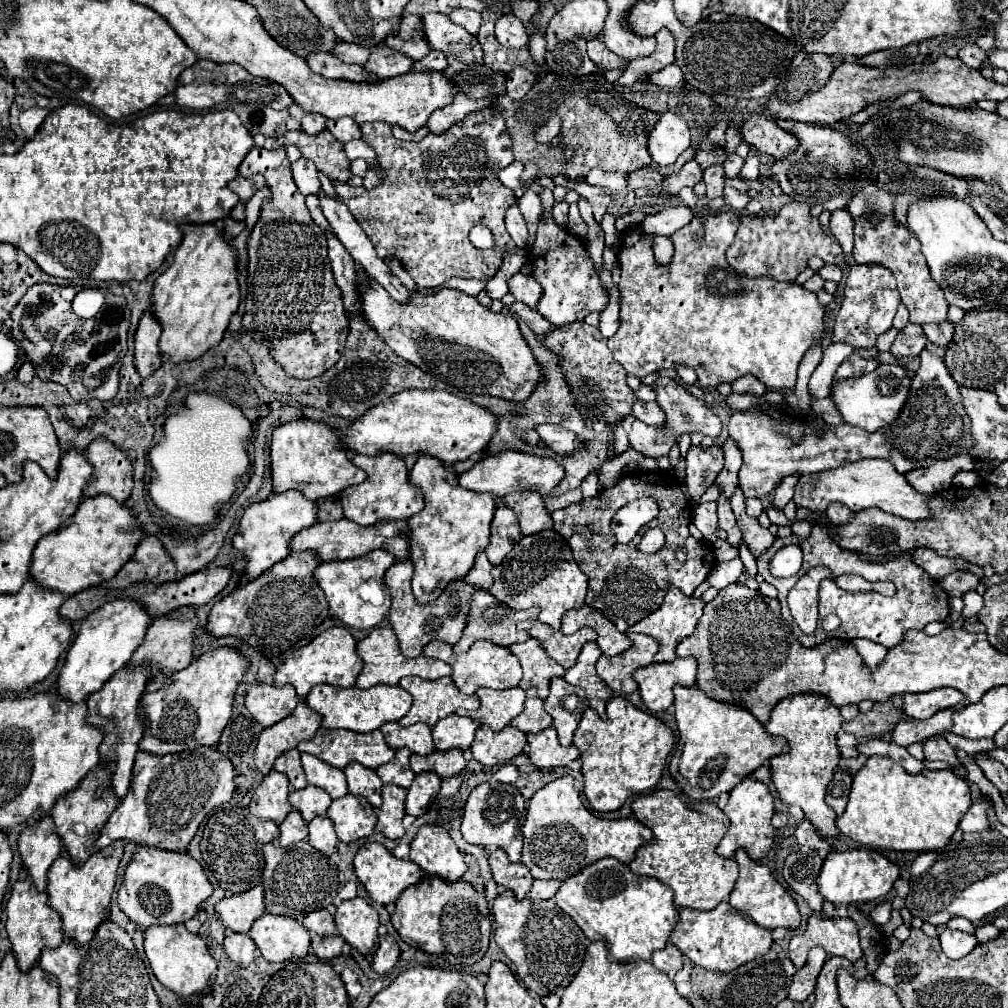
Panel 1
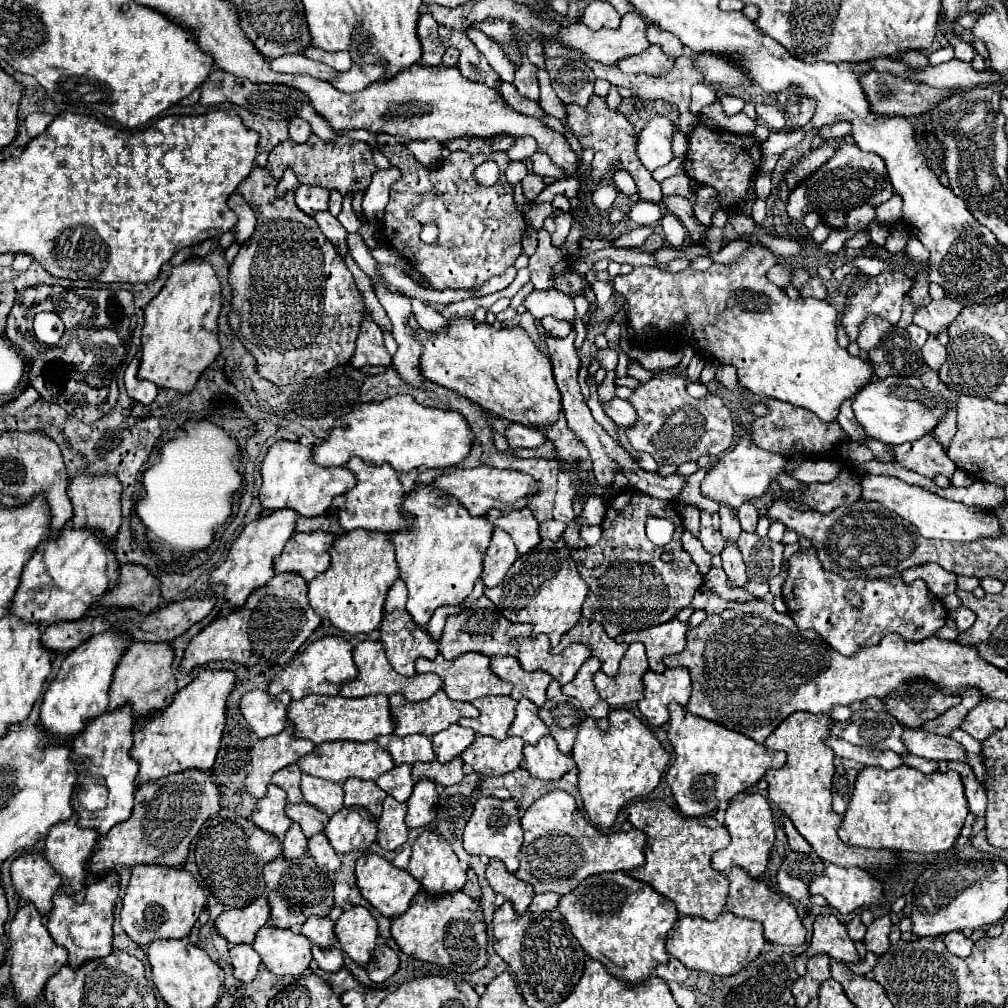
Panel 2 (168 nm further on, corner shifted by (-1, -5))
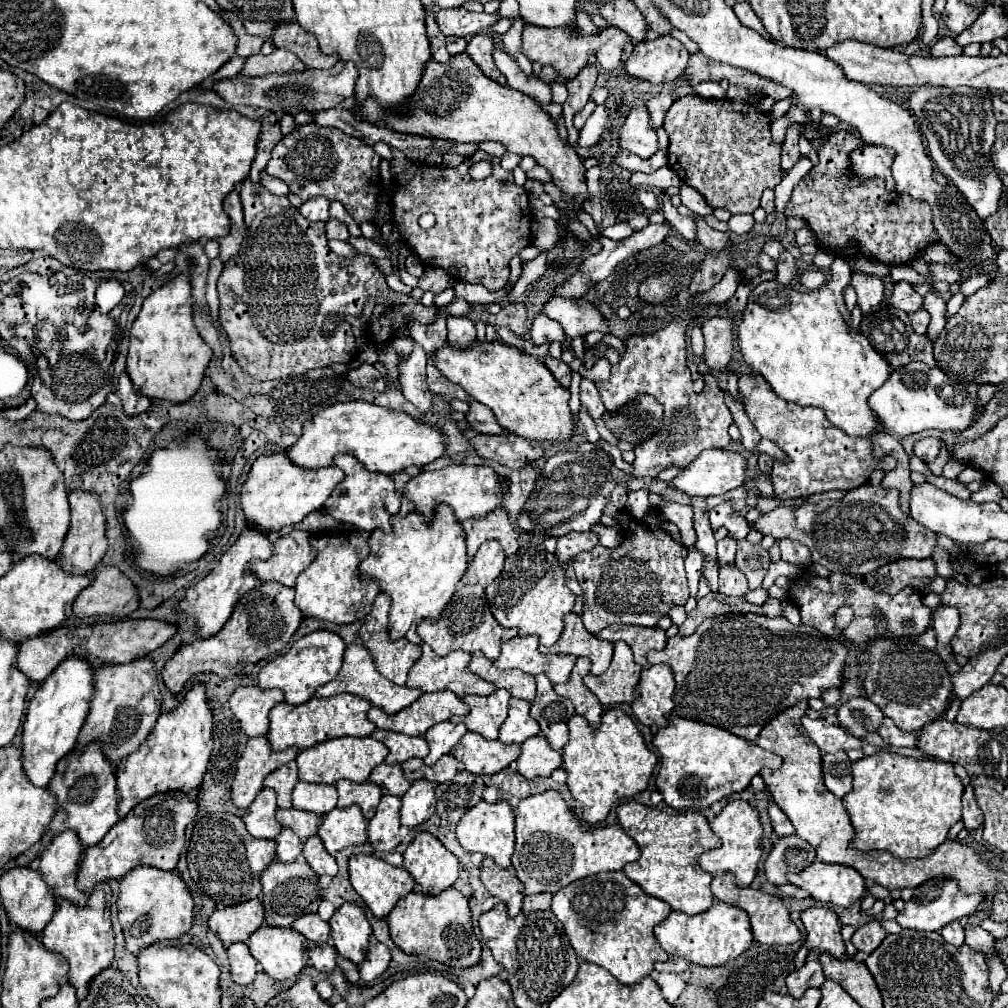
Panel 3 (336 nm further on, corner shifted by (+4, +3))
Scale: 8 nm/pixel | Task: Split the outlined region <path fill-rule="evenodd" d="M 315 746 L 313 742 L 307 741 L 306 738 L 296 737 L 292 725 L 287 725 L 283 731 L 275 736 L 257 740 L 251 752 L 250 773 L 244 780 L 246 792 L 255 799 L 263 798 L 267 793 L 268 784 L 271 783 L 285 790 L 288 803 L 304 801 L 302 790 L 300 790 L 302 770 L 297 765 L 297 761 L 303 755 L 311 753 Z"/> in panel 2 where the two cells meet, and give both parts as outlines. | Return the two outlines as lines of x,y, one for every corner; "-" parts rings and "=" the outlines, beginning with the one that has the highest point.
287,725
275,736
257,740
251,752
250,773
244,780
246,792
255,799
263,798
275,771
297,763
299,758
311,753
313,742
295,736
292,725
=
297,763
285,766
282,770
275,771
270,783
283,788
287,793
288,803
300,803
304,801
302,790
300,790
300,780
302,770

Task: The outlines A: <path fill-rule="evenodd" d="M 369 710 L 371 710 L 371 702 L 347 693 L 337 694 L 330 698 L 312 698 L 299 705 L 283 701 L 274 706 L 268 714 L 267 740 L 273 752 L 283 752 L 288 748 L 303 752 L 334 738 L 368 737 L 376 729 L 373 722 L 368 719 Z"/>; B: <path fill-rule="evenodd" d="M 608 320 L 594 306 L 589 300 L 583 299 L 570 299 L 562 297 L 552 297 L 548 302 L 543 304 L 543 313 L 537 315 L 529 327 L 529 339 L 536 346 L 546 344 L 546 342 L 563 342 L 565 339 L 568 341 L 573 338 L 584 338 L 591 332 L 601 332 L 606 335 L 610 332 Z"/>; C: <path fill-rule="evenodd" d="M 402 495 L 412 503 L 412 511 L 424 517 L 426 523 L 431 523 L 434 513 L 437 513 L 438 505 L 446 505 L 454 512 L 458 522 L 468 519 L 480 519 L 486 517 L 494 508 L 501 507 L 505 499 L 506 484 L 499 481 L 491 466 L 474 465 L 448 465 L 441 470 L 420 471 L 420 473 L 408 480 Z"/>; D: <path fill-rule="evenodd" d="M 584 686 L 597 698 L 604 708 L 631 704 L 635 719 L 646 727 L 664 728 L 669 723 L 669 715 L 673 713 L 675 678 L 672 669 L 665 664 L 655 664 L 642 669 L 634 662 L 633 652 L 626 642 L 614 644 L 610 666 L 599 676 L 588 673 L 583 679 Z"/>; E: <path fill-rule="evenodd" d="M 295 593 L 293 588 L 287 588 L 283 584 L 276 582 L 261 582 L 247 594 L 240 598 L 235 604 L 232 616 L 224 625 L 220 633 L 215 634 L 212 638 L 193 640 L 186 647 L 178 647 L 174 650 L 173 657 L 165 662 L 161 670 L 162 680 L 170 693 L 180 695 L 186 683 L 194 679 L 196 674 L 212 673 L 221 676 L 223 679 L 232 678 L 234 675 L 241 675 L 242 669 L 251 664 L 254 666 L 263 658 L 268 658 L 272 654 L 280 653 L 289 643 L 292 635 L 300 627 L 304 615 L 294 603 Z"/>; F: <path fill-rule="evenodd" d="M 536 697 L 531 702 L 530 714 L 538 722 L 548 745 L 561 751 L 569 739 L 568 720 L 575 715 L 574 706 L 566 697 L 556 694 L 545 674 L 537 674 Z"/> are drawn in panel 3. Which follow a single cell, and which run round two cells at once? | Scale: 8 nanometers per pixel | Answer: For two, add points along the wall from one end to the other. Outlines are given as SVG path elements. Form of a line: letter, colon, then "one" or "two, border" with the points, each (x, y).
A: one
B: two, border (542, 314), (555, 319), (561, 325), (565, 338)
C: one
D: two, border (643, 669), (639, 673), (639, 679), (635, 685), (636, 697), (631, 704)
E: one
F: one

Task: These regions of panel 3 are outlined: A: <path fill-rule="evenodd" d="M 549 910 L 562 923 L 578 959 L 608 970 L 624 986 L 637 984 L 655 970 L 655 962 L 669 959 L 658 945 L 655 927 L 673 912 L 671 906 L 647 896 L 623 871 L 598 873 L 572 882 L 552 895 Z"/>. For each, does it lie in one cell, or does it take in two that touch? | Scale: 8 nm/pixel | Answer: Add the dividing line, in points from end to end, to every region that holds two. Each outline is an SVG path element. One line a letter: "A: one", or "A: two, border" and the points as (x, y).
A: one

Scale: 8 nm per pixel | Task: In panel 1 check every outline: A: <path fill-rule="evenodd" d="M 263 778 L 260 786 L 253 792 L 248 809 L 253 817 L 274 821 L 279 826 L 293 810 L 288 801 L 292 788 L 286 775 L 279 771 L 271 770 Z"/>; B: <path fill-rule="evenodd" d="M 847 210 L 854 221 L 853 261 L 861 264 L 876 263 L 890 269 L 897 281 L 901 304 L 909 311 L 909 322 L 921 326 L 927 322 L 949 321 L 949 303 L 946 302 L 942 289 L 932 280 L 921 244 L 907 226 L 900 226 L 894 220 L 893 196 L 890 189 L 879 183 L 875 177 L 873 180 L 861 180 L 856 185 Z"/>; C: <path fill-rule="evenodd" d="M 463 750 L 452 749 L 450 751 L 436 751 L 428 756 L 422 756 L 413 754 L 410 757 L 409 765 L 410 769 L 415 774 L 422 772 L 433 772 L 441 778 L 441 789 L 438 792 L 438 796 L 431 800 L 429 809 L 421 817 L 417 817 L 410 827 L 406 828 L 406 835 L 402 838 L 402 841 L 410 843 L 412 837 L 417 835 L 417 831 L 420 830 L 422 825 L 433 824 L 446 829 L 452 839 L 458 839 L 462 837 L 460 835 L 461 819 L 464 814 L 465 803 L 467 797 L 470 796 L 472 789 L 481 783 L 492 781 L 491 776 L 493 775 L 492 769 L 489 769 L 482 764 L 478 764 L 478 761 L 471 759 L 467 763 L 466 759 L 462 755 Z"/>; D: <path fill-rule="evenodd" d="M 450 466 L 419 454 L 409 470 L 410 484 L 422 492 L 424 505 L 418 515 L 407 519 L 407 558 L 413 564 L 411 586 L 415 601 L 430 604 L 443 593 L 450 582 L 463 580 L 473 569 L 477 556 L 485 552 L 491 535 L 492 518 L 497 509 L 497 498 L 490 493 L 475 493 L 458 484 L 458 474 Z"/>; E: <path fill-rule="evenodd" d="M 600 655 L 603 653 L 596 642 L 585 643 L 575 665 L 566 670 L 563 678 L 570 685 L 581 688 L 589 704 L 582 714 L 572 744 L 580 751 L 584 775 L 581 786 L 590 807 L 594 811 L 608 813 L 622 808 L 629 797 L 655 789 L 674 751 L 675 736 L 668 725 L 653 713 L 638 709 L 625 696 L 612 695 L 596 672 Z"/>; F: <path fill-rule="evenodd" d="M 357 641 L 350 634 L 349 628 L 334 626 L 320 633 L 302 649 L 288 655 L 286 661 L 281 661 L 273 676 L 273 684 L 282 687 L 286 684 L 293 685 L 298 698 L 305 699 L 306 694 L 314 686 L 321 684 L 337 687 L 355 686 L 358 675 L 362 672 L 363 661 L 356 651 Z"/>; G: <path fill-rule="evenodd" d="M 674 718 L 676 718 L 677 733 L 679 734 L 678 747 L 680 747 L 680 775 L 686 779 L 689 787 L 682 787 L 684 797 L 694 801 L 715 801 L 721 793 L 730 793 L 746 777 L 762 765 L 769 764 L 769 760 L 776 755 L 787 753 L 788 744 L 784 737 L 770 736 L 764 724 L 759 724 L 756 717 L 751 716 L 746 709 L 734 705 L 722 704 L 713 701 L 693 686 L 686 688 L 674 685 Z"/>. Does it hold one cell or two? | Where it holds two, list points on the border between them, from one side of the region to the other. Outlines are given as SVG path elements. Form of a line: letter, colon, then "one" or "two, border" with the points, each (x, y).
A: one
B: one
C: two, border (467, 763), (454, 776), (441, 779)
D: one
E: two, border (612, 695), (605, 704), (605, 718), (602, 718), (591, 707), (589, 708)
F: one
G: one

